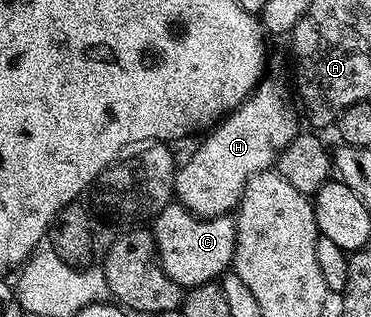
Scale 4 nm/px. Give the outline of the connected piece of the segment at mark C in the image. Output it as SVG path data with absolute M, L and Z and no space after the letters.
M172 203L164 207L158 216L153 218L152 232L154 245L158 249L160 268L183 290L195 289L197 285L208 285L219 280L222 272L234 264L234 244L236 243L235 218L197 217L189 213L182 205Z

